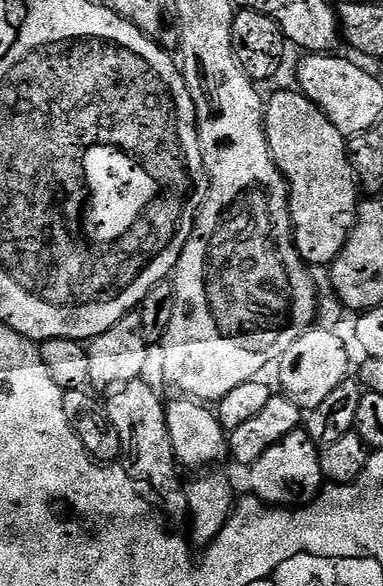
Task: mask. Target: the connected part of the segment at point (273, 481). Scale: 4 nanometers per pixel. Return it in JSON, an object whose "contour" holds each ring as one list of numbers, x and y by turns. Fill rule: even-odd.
{"contour":[[298,428,295,433,280,439,254,465,249,466,250,489,257,500,275,507,301,507,311,505,324,488,324,478,320,471,320,449,307,435,305,428]]}

